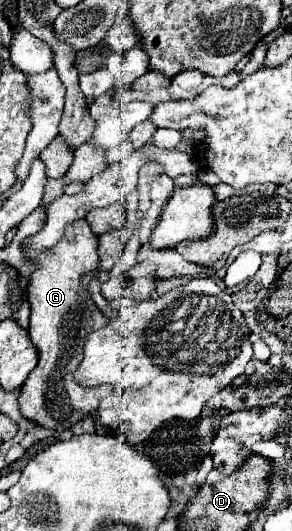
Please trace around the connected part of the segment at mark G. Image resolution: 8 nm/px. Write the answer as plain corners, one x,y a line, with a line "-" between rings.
85,218
75,220
65,226
65,236
49,250
37,252
29,244
21,244
29,262
37,266
37,270
29,276
29,302
31,302
31,328
29,336
39,352
39,362
35,370
27,376
19,394
19,410
21,414
43,426
53,430
69,430
73,424
89,416
97,410
99,402
111,394
111,386
95,386
81,388
73,382
71,372
77,368
81,360
85,334
101,328
107,320
97,310
87,290
89,280
95,276
99,258
97,258
97,236
91,232
89,222

